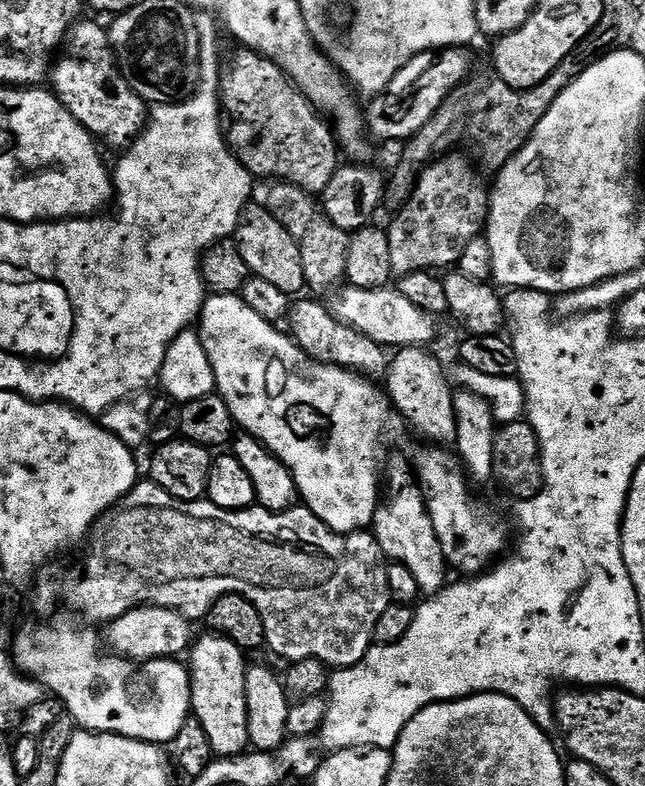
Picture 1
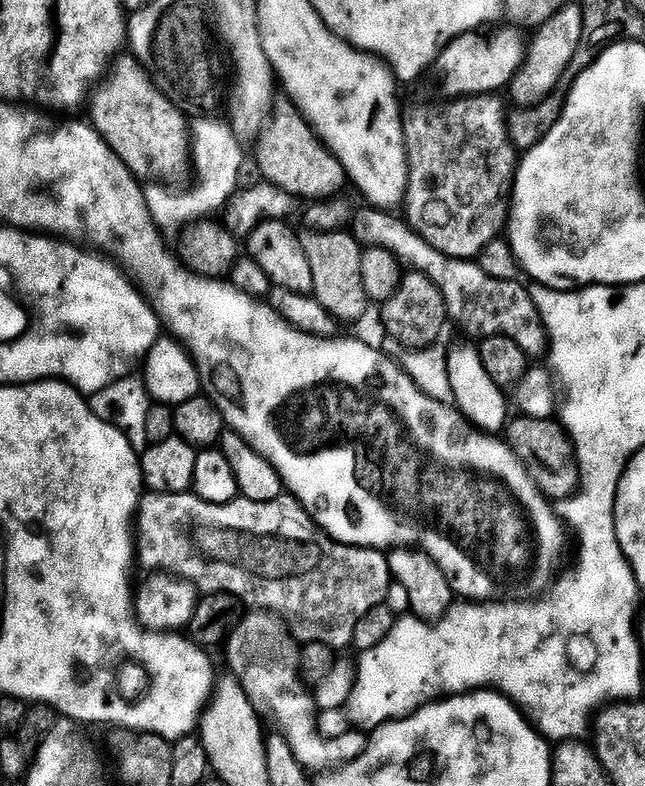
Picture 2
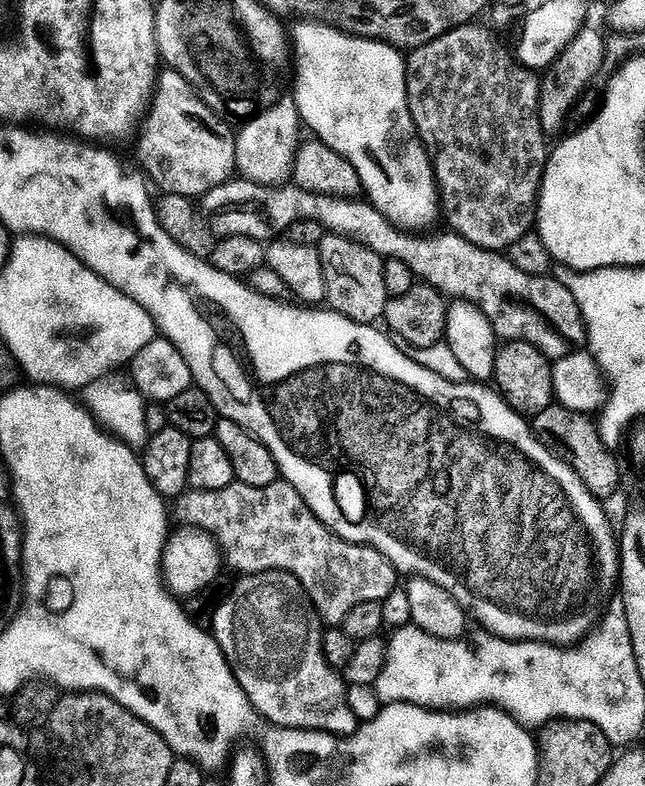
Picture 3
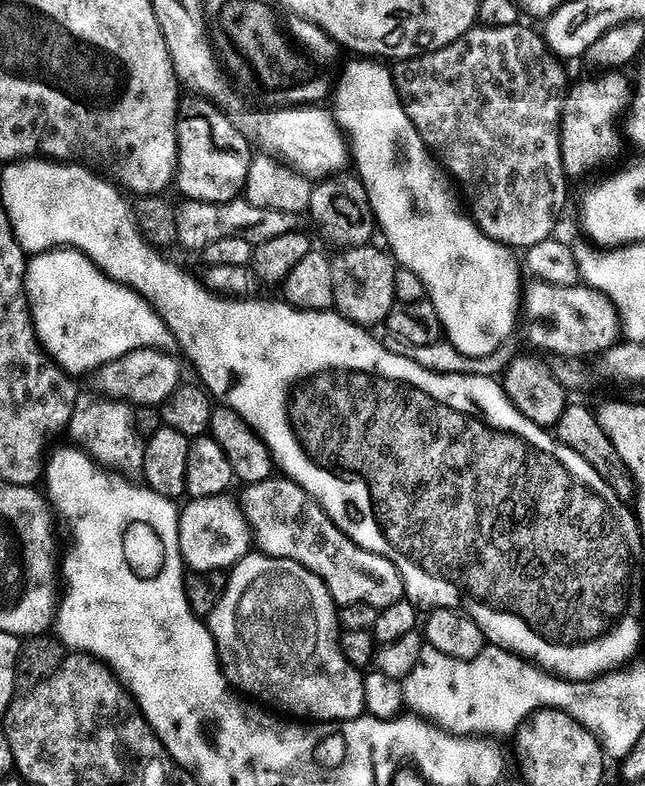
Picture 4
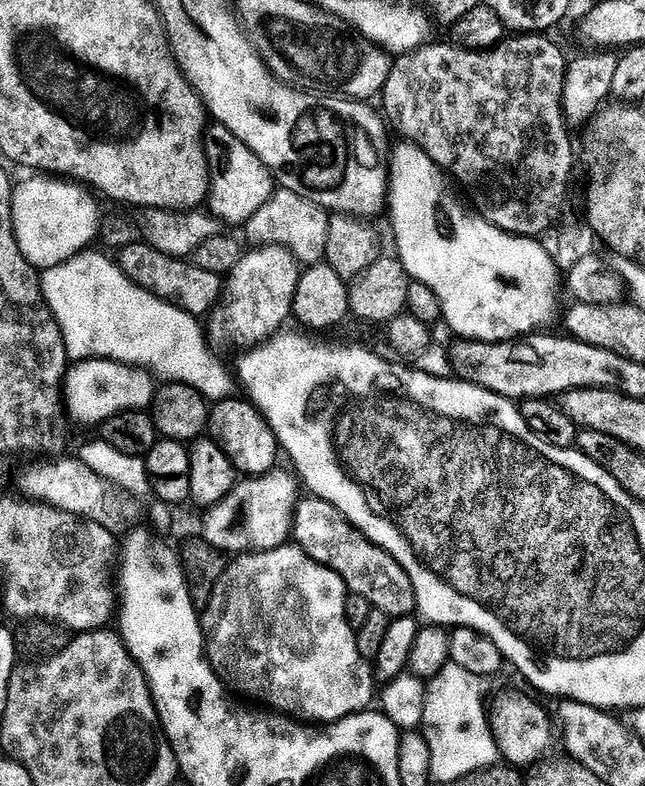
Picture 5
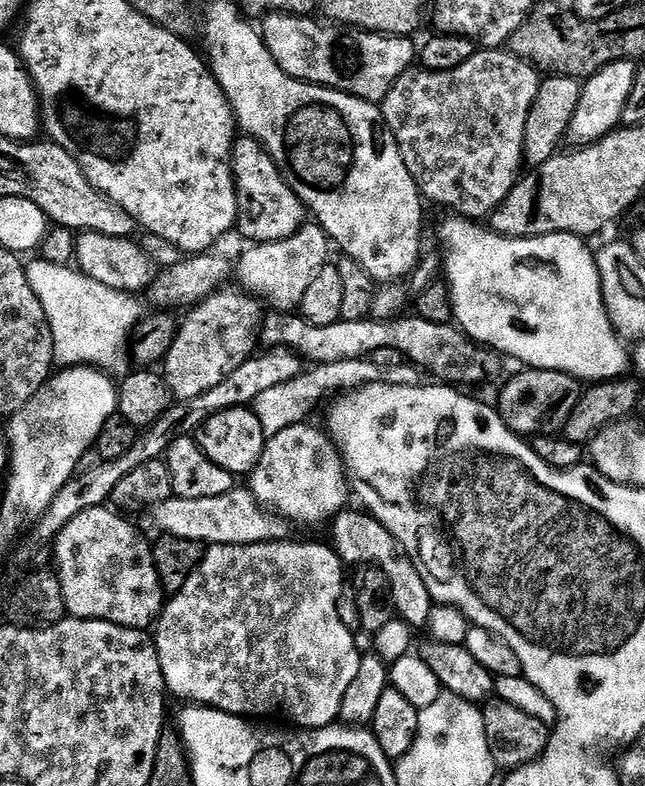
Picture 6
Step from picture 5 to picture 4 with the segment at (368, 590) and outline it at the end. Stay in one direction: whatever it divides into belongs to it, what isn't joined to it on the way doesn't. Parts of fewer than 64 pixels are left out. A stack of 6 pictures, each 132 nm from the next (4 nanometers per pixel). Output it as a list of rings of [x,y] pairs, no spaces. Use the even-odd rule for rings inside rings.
[[[273,478],[260,484],[249,484],[243,491],[242,503],[255,539],[258,541],[259,551],[263,555],[273,556],[279,560],[293,560],[306,566],[306,570],[318,574],[318,578],[326,582],[337,606],[365,604],[368,608],[383,610],[405,599],[404,578],[396,565],[382,558],[377,552],[367,552],[365,548],[359,548],[345,532],[338,530],[338,526],[326,515],[324,508],[299,484],[287,478]]]

